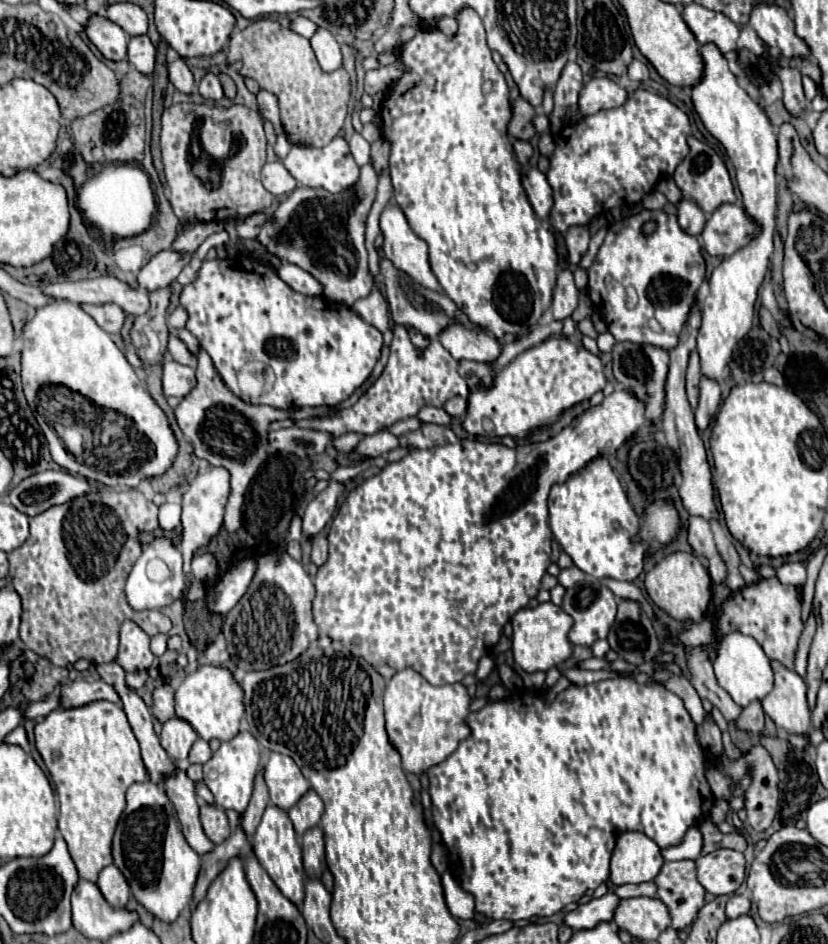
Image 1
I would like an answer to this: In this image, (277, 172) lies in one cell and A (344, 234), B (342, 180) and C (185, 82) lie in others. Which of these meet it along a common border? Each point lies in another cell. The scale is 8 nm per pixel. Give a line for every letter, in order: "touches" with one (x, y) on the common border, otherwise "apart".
A: touches (289, 193)
B: touches (289, 173)
C: apart

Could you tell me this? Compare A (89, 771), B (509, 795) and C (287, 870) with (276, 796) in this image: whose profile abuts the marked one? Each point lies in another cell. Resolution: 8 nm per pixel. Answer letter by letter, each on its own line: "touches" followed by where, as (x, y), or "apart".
A: apart
B: apart
C: touches (278, 806)

